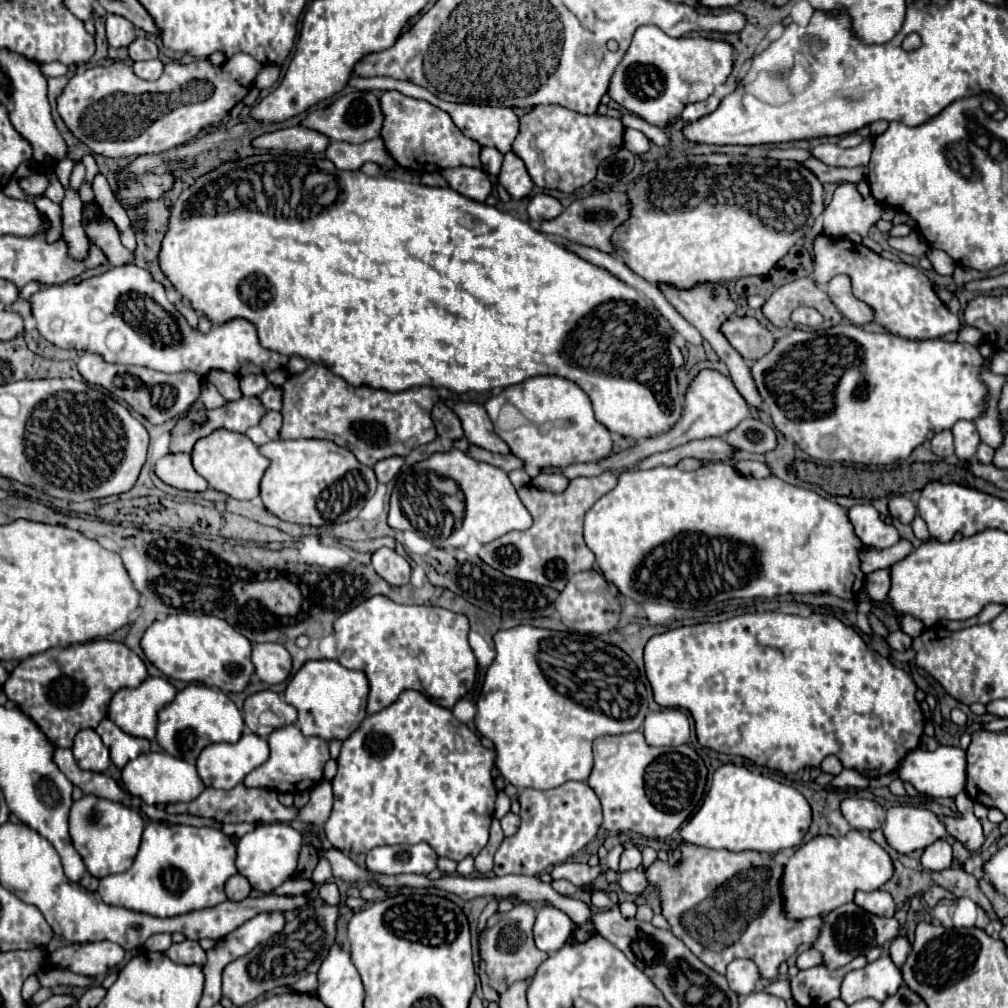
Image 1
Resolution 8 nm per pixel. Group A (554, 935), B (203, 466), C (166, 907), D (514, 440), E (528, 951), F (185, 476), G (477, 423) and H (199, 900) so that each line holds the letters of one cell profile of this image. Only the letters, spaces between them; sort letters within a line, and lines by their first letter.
A
B
C H
D
E
F
G

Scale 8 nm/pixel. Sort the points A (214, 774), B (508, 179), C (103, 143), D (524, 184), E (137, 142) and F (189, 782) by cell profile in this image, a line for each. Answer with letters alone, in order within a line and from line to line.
A
B D
C E
F

